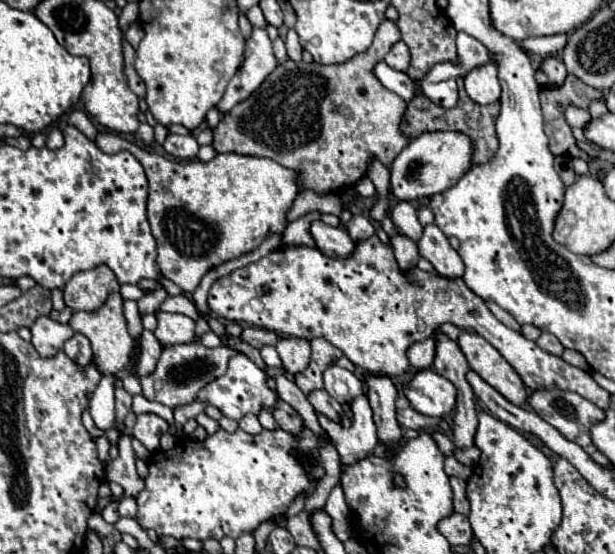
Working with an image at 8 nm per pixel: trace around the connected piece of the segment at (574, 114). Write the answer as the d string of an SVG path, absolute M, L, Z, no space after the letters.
M569 106L569 108L565 110L565 118L567 118L569 126L577 126L577 128L585 126L585 124L591 120L589 112L587 112L587 110L581 110L581 108L577 108L577 106Z

